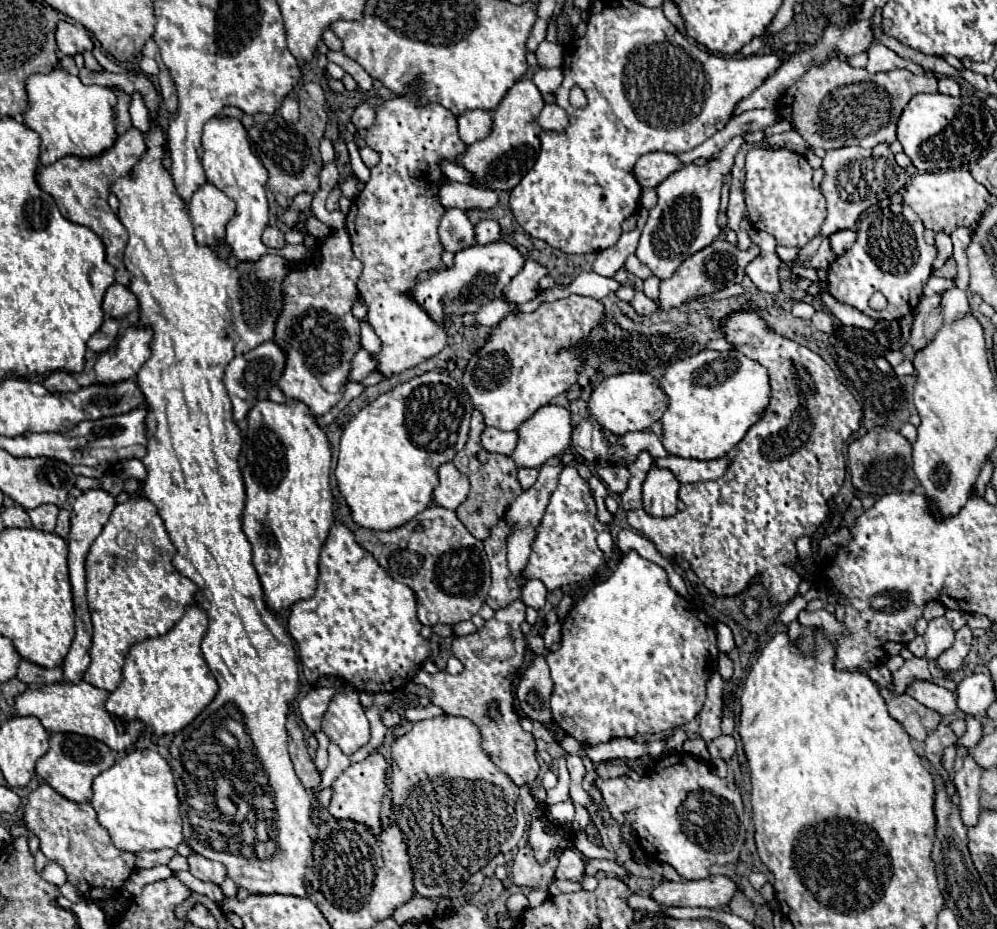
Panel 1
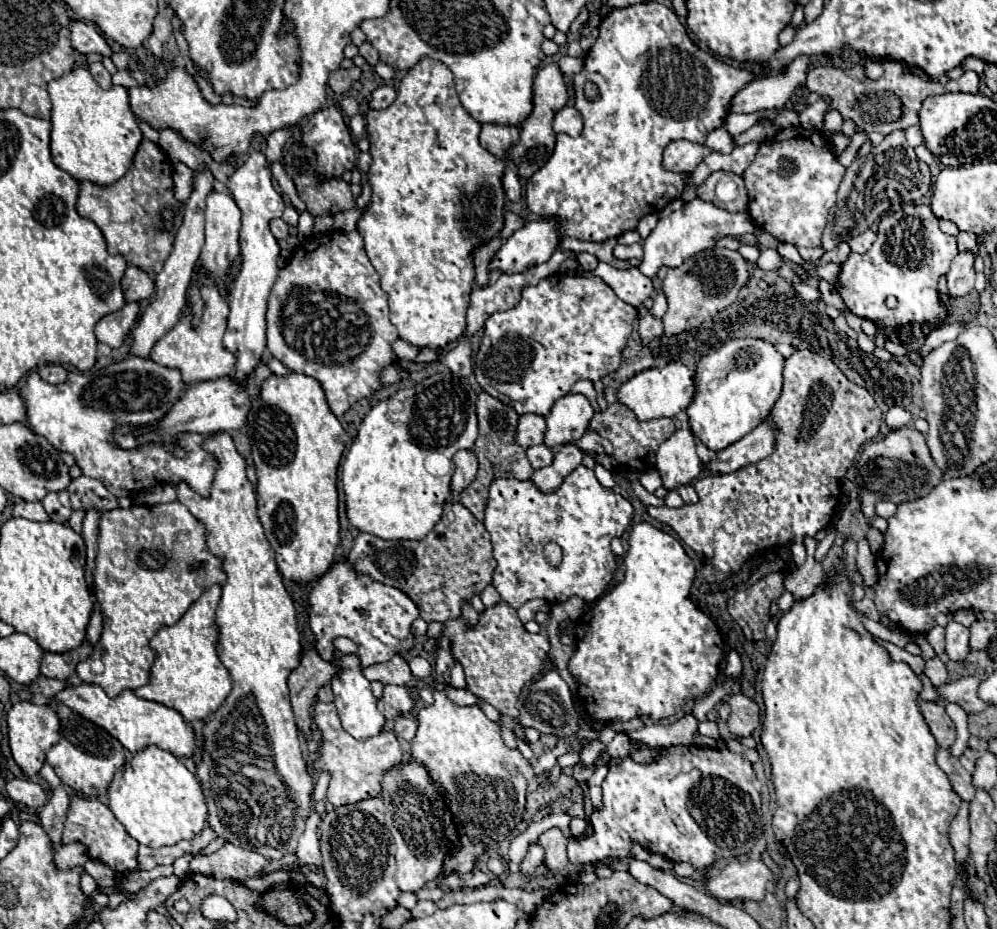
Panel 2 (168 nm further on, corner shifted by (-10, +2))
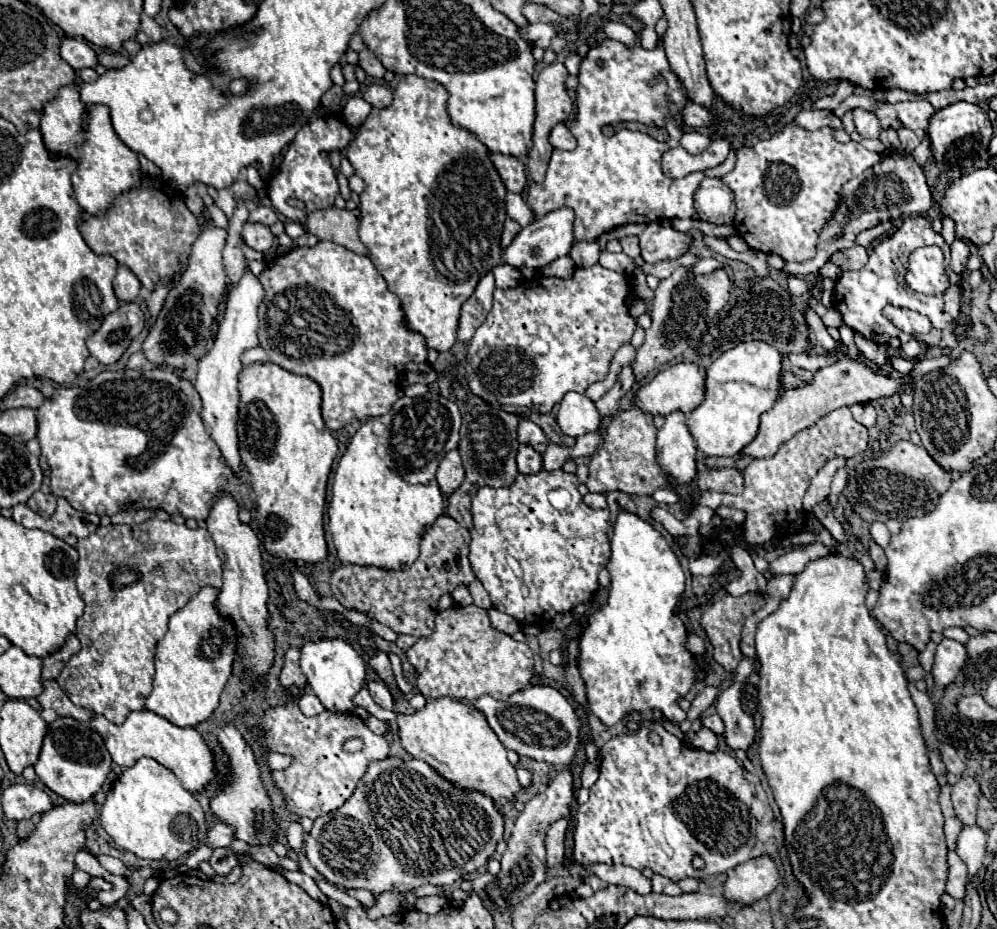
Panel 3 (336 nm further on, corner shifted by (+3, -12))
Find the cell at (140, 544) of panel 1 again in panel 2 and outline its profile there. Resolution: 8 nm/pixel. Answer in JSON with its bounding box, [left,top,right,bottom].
[75,503,225,697]

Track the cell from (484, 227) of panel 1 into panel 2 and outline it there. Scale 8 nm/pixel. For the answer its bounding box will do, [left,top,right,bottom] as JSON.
[501,211,525,239]

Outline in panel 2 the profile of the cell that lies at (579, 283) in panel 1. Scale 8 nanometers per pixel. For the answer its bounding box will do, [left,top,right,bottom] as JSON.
[639,199,757,277]

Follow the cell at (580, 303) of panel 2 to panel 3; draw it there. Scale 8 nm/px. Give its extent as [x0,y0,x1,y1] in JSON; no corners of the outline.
[466,265,636,413]

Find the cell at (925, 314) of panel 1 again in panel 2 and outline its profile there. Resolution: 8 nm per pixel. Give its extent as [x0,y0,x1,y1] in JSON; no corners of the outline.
[947,251,975,297]

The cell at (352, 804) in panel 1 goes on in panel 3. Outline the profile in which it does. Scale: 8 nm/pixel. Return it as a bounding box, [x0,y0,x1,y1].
[262,703,390,819]

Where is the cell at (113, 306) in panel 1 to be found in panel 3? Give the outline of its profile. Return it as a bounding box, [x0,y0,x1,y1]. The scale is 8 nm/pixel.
[114,265,140,303]

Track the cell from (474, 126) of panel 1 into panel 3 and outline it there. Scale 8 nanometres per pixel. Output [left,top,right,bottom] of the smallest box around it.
[488,151,528,193]

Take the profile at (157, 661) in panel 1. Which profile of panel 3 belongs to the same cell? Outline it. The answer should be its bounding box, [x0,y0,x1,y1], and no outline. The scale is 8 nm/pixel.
[146,587,236,727]

